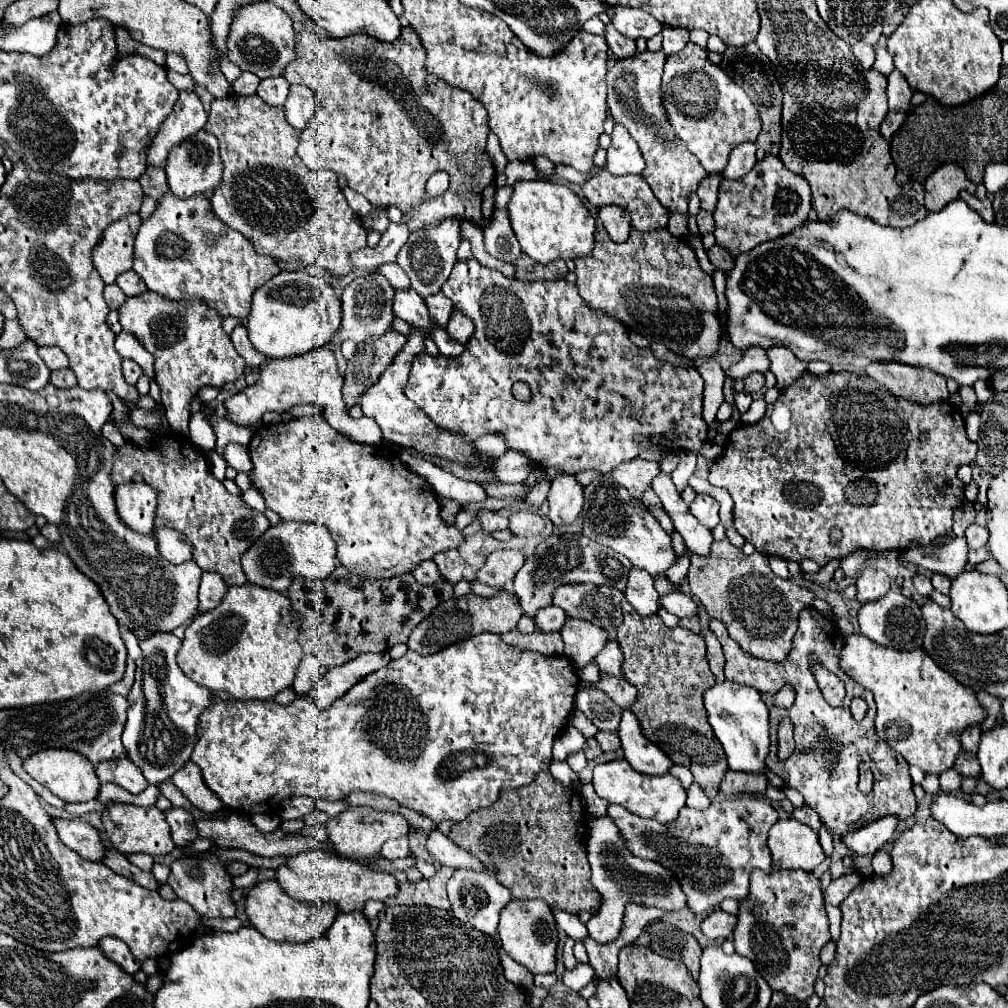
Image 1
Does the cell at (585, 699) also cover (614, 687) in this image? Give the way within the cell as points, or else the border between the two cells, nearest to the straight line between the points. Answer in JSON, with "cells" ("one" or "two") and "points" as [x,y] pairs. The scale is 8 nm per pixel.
{"cells":"two","points":[[590,686],[592,688],[597,688],[598,690],[604,691],[622,709]]}

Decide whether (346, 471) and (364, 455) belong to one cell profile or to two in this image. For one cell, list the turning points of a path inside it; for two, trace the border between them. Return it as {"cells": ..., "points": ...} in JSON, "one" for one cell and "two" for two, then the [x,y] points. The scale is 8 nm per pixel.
{"cells":"one","points":[[360,477]]}

